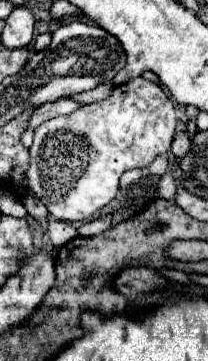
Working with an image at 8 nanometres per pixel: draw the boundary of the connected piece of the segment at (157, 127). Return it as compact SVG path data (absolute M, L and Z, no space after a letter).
M135 77L129 83L123 83L113 89L113 93L93 105L85 105L79 111L55 117L45 121L35 129L35 139L31 145L31 165L27 169L29 189L37 195L37 199L47 207L49 215L57 221L73 223L85 221L95 211L105 207L115 199L119 191L119 179L127 169L147 167L157 155L169 153L171 141L175 137L177 115L169 95L155 83Z

